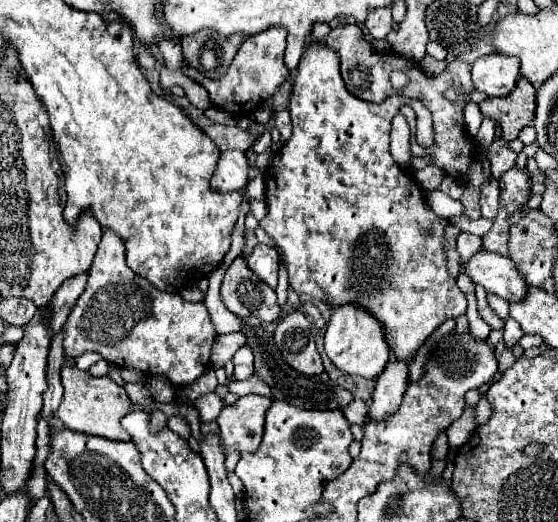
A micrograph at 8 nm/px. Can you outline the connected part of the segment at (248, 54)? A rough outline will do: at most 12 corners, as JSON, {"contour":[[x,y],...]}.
{"contour":[[281,26],[247,36],[221,80],[185,74],[249,116],[289,76]]}

